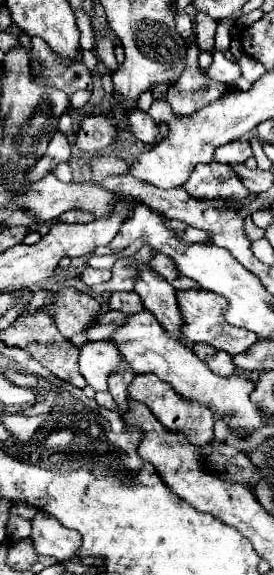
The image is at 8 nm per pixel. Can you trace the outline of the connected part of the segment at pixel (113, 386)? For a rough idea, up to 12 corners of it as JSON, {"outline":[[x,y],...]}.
{"outline":[[122,372],[110,376],[108,392],[114,396],[118,410],[124,410],[128,386],[134,374]]}

